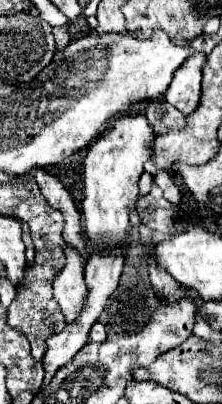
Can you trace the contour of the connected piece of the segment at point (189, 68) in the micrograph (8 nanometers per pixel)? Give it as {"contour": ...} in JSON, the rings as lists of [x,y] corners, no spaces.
{"contour":[[[191,55],[179,71],[173,75],[173,83],[165,95],[165,99],[179,109],[183,115],[189,115],[201,97],[201,67],[205,63],[203,55]]]}

